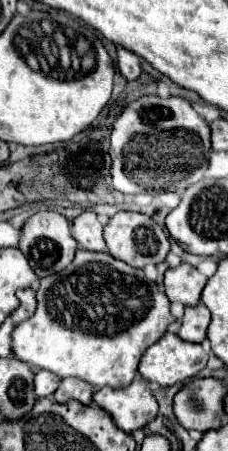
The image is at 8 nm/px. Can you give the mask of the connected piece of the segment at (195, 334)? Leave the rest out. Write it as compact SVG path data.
M198 303L196 307L184 309L182 327L180 327L178 335L190 343L202 343L206 339L208 325L210 325L210 311L202 303Z

